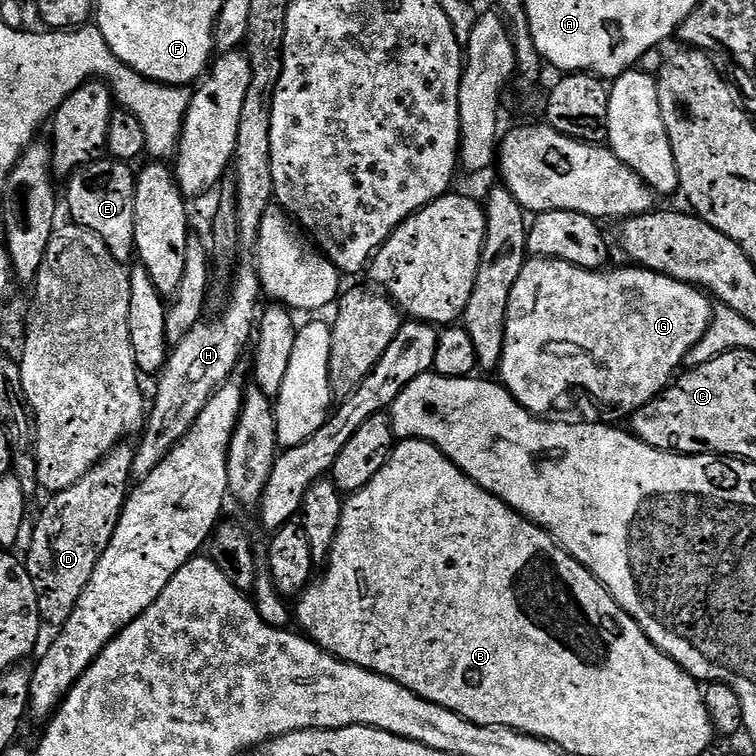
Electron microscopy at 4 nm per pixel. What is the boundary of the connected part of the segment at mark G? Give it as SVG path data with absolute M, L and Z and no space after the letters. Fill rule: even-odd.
M529 258L524 261L522 274L518 274L518 282L514 282L514 290L510 290L510 302L506 314L506 334L498 369L498 380L508 389L508 393L533 416L547 417L551 413L548 411L555 404L562 403L567 396L577 396L581 406L584 407L583 419L585 421L620 422L623 416L624 419L631 417L632 413L640 408L645 408L655 396L659 396L669 384L673 383L674 377L681 371L680 363L683 365L687 361L690 350L694 350L694 346L698 346L698 342L708 333L708 327L712 325L713 301L701 289L691 284L683 284L681 280L649 271L643 273L644 277L641 278L640 284L608 284L604 274L600 270L579 268L570 262L561 260Z

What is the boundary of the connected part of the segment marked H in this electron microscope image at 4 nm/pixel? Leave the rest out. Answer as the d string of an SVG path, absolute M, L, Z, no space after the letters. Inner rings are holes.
M237 267L234 272L234 279L231 281L232 297L228 300L228 305L224 308L224 313L220 316L217 324L208 324L209 322L201 322L197 324L196 329L190 334L186 334L186 338L182 338L182 342L175 345L171 349L167 364L164 365L164 371L159 373L160 389L156 392L156 401L151 401L150 411L146 416L146 427L139 437L140 444L136 448L136 457L134 458L134 466L132 467L133 477L145 478L158 467L161 462L172 453L172 448L177 444L186 433L192 429L194 422L211 398L233 372L237 371L240 355L244 352L244 347L249 344L254 336L254 329L258 324L258 307L256 303L262 300L262 289L260 287L260 274L255 267L248 268Z

